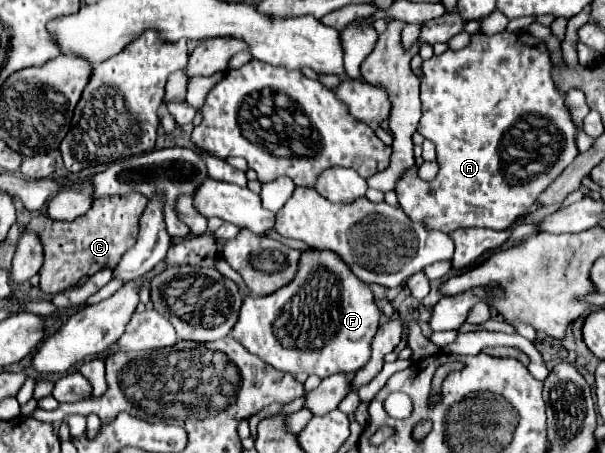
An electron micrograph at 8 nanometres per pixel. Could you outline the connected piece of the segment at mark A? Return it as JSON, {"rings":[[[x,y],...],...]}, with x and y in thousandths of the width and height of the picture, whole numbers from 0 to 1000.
{"rings":[[[825,71],[815,79],[802,79],[802,75],[785,75],[779,84],[779,97],[769,102],[765,110],[739,110],[729,124],[712,124],[709,132],[699,132],[696,141],[696,225],[699,225],[699,260],[693,269],[693,296],[699,296],[701,305],[712,309],[722,327],[722,358],[726,358],[726,384],[716,402],[699,402],[691,389],[691,371],[678,371],[666,384],[666,393],[660,397],[653,424],[660,437],[660,455],[669,468],[669,477],[683,490],[696,490],[706,508],[729,508],[729,512],[749,512],[759,499],[772,503],[772,499],[798,499],[798,503],[812,503],[812,508],[835,508],[851,481],[858,481],[861,472],[868,472],[881,446],[888,442],[888,433],[934,375],[934,366],[940,366],[950,344],[957,340],[954,318],[950,318],[950,274],[944,265],[944,252],[927,216],[927,208],[921,203],[914,172],[911,172],[911,137],[907,137],[907,119],[904,106],[894,88],[874,79],[874,75],[851,75],[851,71]]]}

